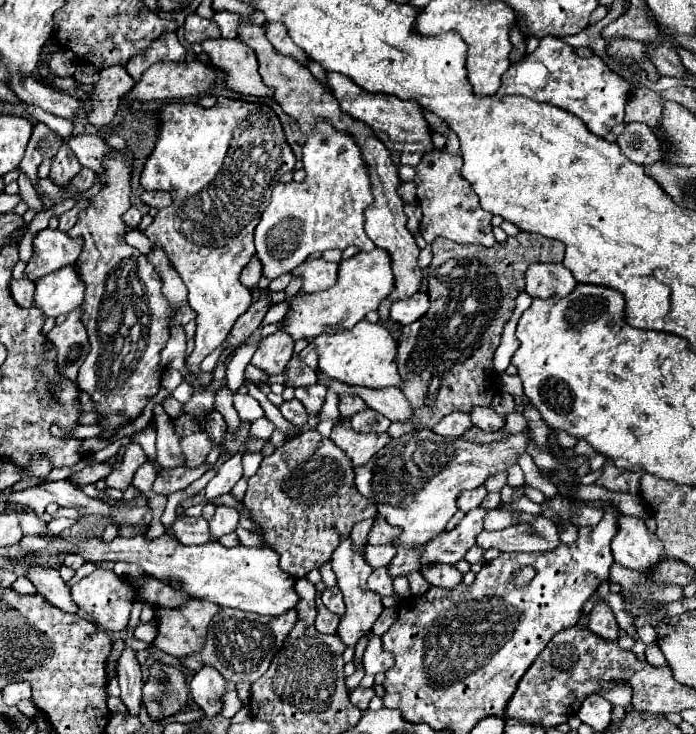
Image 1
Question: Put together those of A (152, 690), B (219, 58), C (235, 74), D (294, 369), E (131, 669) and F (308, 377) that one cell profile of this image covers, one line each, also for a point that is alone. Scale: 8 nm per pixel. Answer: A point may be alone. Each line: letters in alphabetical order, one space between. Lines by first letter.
A
B C
D F
E

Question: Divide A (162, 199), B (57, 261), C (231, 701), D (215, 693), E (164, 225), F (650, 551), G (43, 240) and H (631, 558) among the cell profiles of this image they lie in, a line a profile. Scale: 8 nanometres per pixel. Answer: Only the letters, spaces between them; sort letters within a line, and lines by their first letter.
A
B G
C
D
E
F H

